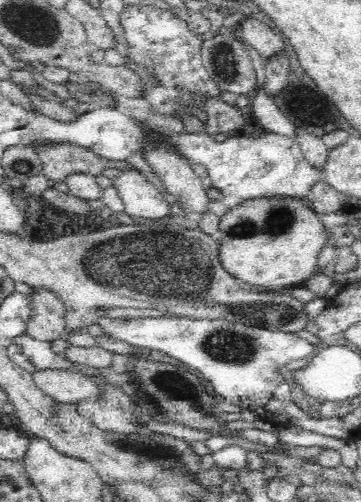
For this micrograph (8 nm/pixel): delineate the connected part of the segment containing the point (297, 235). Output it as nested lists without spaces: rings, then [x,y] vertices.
[[[270,196],[270,197],[257,197],[247,200],[241,200],[238,205],[230,208],[220,219],[220,229],[218,234],[220,235],[220,262],[223,264],[225,270],[227,270],[232,276],[240,278],[240,281],[252,285],[253,288],[265,290],[269,292],[282,291],[283,289],[295,288],[295,284],[299,284],[303,281],[307,281],[312,275],[315,275],[318,271],[318,256],[322,248],[329,238],[329,232],[325,228],[325,224],[321,221],[321,218],[317,216],[315,209],[311,208],[311,202],[306,197],[299,196]]]

